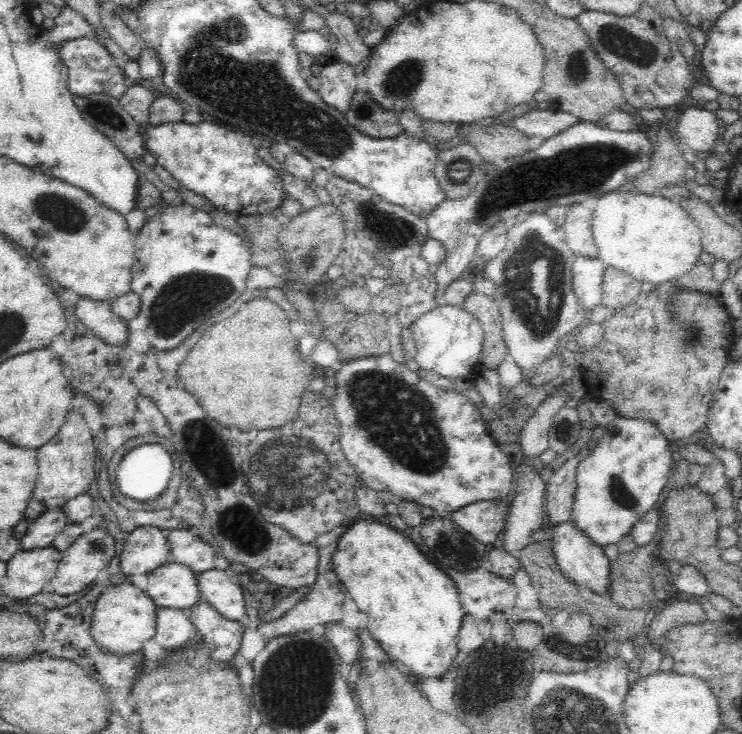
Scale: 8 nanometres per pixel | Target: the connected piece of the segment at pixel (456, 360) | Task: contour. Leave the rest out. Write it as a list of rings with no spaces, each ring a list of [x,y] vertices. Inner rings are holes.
[[[436,306],[425,311],[409,330],[417,353],[415,361],[419,368],[439,375],[442,383],[448,385],[457,378],[470,382],[480,374],[483,367],[481,353],[485,333],[482,324],[461,306]]]

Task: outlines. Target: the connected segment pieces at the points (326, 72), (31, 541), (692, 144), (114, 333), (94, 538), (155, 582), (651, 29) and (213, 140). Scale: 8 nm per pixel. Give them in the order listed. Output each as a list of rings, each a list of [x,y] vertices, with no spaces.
[[[332,63],[326,65],[318,76],[321,82],[318,92],[322,100],[344,112],[361,84],[359,71],[348,63]]]
[[[46,510],[28,526],[28,532],[19,540],[19,548],[28,552],[50,547],[58,533],[70,524],[63,510]]]
[[[706,105],[687,108],[674,125],[680,144],[703,157],[712,155],[724,127],[714,115],[713,107]]]
[[[79,296],[75,303],[75,316],[107,344],[116,346],[126,340],[128,322],[112,313],[108,301]]]
[[[106,529],[84,530],[84,532],[63,551],[57,571],[49,580],[52,584],[52,593],[60,596],[72,596],[81,590],[84,590],[90,584],[100,571],[110,564],[116,554],[114,537]]]
[[[166,562],[148,573],[144,591],[157,607],[187,611],[202,600],[196,574],[177,562]]]
[[[646,3],[634,16],[621,17],[604,11],[585,10],[576,19],[582,29],[588,33],[592,49],[598,53],[598,57],[604,61],[604,65],[620,81],[626,102],[632,104],[632,106],[642,109],[669,108],[674,104],[678,104],[695,84],[692,66],[684,59],[678,46],[669,42],[666,35],[664,35],[663,16],[651,10]]]
[[[204,119],[198,124],[184,124],[180,121],[164,122],[158,126],[146,124],[144,128],[143,148],[156,158],[156,164],[168,170],[170,174],[180,181],[184,188],[202,194],[216,209],[234,212],[240,216],[254,214],[278,214],[278,205],[284,192],[279,179],[278,170],[266,165],[260,157],[252,139],[242,133],[235,132],[228,126],[220,125],[211,119]]]

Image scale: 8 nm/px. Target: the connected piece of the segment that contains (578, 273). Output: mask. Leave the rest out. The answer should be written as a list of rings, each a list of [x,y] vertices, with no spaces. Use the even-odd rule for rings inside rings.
[[[578,255],[571,266],[573,272],[572,288],[578,302],[587,311],[601,304],[603,290],[601,287],[606,266],[596,257]]]

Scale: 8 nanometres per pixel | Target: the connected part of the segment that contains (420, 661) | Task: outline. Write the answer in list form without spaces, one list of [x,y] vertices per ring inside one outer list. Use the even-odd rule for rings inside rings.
[[[358,519],[345,530],[344,534],[340,534],[337,549],[331,556],[331,563],[338,580],[340,580],[340,584],[346,587],[347,591],[352,595],[353,601],[358,606],[358,610],[362,614],[366,614],[368,624],[366,624],[365,628],[368,628],[370,634],[380,642],[379,646],[390,659],[398,659],[400,662],[404,662],[404,666],[408,666],[412,672],[416,675],[420,674],[420,676],[440,676],[450,666],[452,658],[458,652],[458,648],[456,648],[459,640],[458,629],[465,616],[463,605],[460,603],[460,593],[458,593],[458,587],[456,587],[456,583],[452,580],[450,573],[446,569],[440,569],[432,564],[410,537],[385,523],[372,521],[371,519]]]

